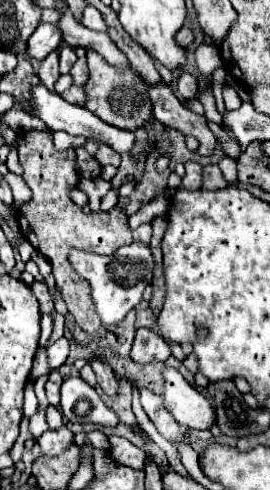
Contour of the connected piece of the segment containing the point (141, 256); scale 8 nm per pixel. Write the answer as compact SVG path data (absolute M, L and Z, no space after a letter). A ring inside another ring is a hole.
M131 243L125 247L119 247L111 257L71 249L69 259L71 259L71 265L75 267L75 273L91 285L91 301L103 327L117 325L141 301L141 293L147 281L151 279L151 271L153 271L151 251L143 243Z

